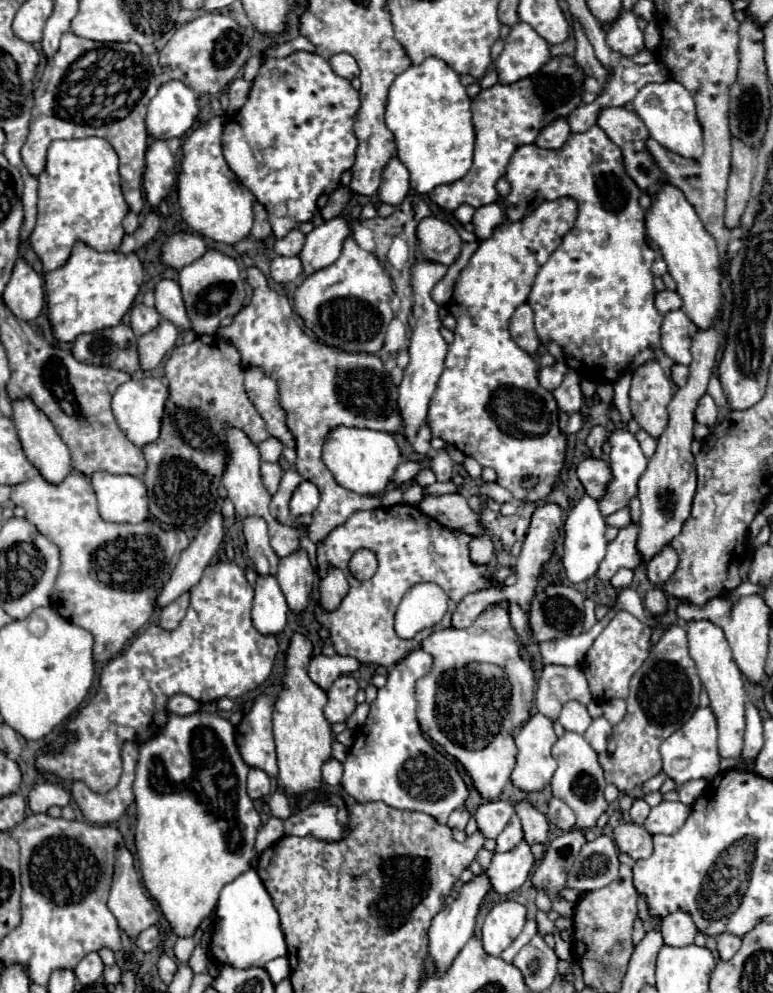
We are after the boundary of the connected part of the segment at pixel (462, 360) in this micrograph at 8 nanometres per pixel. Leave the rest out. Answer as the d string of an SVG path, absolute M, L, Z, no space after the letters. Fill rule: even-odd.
M558 198L540 204L530 216L518 222L504 220L490 238L480 242L468 266L456 280L452 300L446 304L448 312L456 318L456 330L454 342L448 346L444 372L430 400L428 426L432 428L432 436L456 446L462 454L478 460L482 466L494 468L498 474L496 482L522 502L540 502L552 492L564 468L568 438L558 426L558 404L552 392L538 384L538 364L528 352L516 346L508 332L508 320L514 310L526 302L538 268L558 248L564 234L574 226L576 214L578 206L572 198ZM524 476L536 476L538 486L534 490L524 490L520 486Z

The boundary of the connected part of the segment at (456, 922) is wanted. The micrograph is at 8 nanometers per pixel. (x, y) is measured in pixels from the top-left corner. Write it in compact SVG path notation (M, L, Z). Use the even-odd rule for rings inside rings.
M482 872L480 876L474 876L474 880L462 884L460 888L460 894L458 898L448 904L446 908L442 908L434 920L432 920L432 926L430 926L430 944L428 944L428 958L426 958L426 964L432 964L436 972L444 972L450 962L454 960L454 956L464 948L464 944L472 938L474 934L474 928L476 928L476 916L478 916L478 908L484 900L484 896L492 890L492 884L490 884L490 878L486 876L486 872Z

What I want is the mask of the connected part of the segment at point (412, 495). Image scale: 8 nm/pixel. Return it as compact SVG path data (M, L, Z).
M402 484L398 488L404 490L404 502L412 504L412 506L418 504L422 500L422 496L424 496L424 490L422 490L420 484Z

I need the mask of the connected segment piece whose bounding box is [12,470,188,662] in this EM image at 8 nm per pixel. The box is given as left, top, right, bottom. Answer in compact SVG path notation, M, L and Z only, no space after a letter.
M40 472L12 486L12 504L26 510L40 534L60 548L60 570L52 592L52 608L68 622L92 632L94 662L108 662L124 644L148 624L156 598L168 582L180 552L188 546L182 530L162 530L158 522L104 522L96 508L96 494L80 472L68 474L60 486L44 482Z

